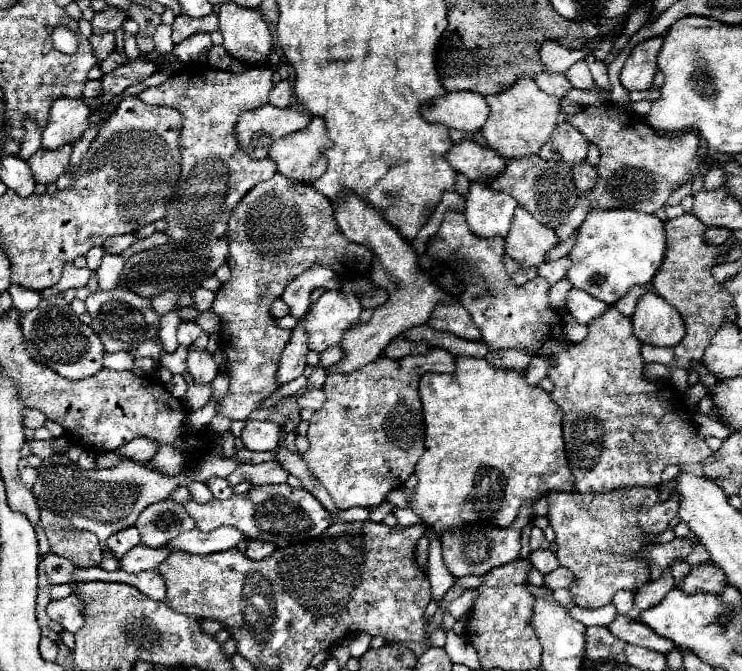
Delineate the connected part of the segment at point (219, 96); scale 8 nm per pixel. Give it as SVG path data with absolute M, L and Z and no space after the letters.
M186 65L180 73L174 73L166 83L158 87L148 87L142 91L138 97L148 103L148 105L164 105L178 109L184 115L182 123L182 135L180 135L180 145L182 145L182 175L178 189L174 193L172 203L168 205L166 211L166 221L168 229L164 231L170 237L170 243L184 243L184 241L198 241L198 239L212 239L212 237L222 237L226 235L228 229L228 219L232 209L238 205L238 201L260 181L268 181L276 173L276 163L266 157L266 159L252 159L244 149L238 145L238 137L234 131L234 125L240 117L240 113L254 109L256 105L266 105L268 95L272 91L272 69L270 67L254 67L244 73L230 73L230 71L220 71L212 67L200 69L198 65Z

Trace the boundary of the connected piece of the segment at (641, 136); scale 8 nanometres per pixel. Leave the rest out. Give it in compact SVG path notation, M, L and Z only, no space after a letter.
M602 103L600 107L584 107L580 111L580 133L588 137L588 141L596 143L600 149L598 161L598 181L588 193L582 193L568 213L568 221L558 225L560 245L548 253L544 261L556 261L570 253L574 245L574 235L578 225L584 221L586 213L594 207L600 209L636 209L642 213L656 213L664 207L666 199L680 185L694 179L700 171L702 161L696 159L696 149L700 145L700 137L696 133L684 133L672 139L658 135L644 119L614 103Z

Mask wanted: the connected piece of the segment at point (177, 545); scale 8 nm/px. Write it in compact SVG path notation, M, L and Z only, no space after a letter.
M218 527L214 531L200 531L200 529L190 529L188 533L180 533L180 537L168 541L170 551L186 551L186 553L196 553L196 555L208 555L208 553L218 553L226 549L234 549L234 545L246 537L232 527Z

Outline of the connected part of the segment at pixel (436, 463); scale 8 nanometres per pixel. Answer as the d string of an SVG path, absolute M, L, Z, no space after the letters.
M456 357L456 371L454 373L424 373L418 383L420 389L420 399L422 399L422 413L424 413L424 425L426 425L426 449L422 457L416 463L416 493L410 499L410 507L428 523L432 529L442 535L448 529L454 529L464 523L490 523L498 527L508 527L526 499L538 499L550 491L572 491L572 473L568 469L566 461L566 451L564 451L564 439L562 439L562 413L554 405L552 397L548 391L544 391L538 385L528 385L526 383L526 373L524 369L506 369L506 367L494 367L486 359L476 359L476 357Z

